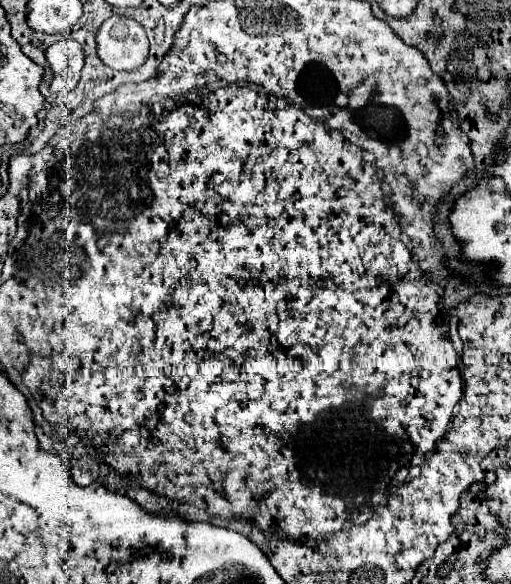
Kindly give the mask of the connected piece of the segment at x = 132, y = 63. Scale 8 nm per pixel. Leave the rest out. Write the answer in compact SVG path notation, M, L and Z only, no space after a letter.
M113 16L99 28L97 54L105 66L119 72L133 72L145 64L149 56L149 40L139 22Z

